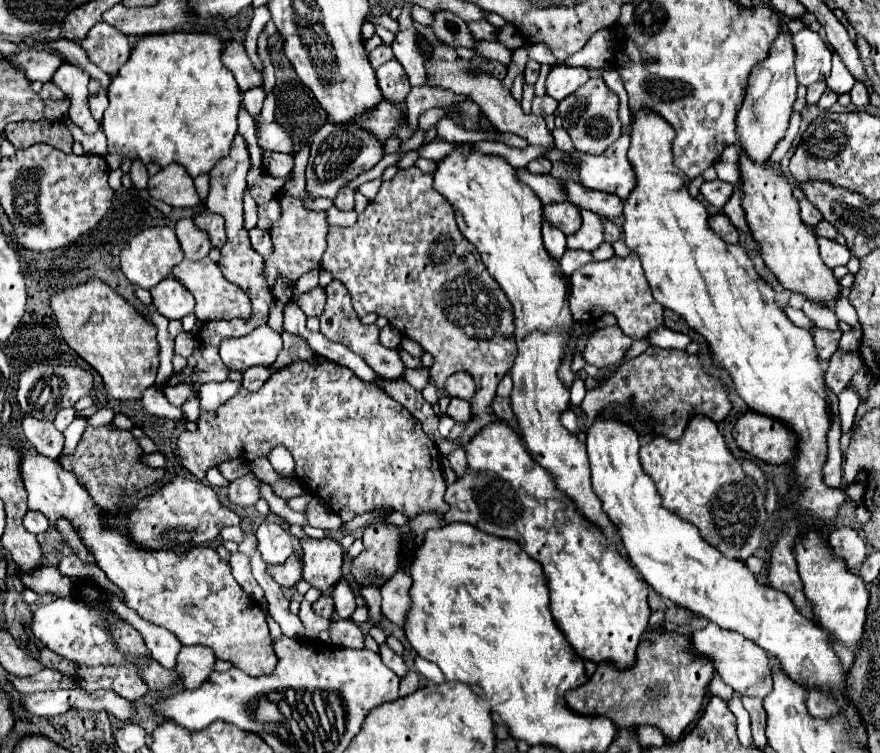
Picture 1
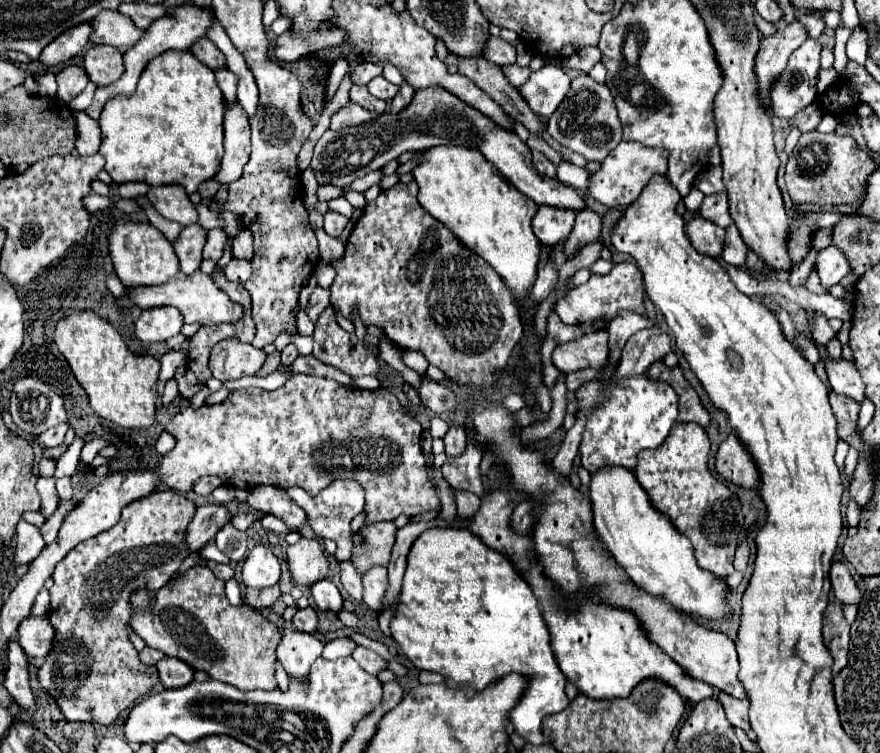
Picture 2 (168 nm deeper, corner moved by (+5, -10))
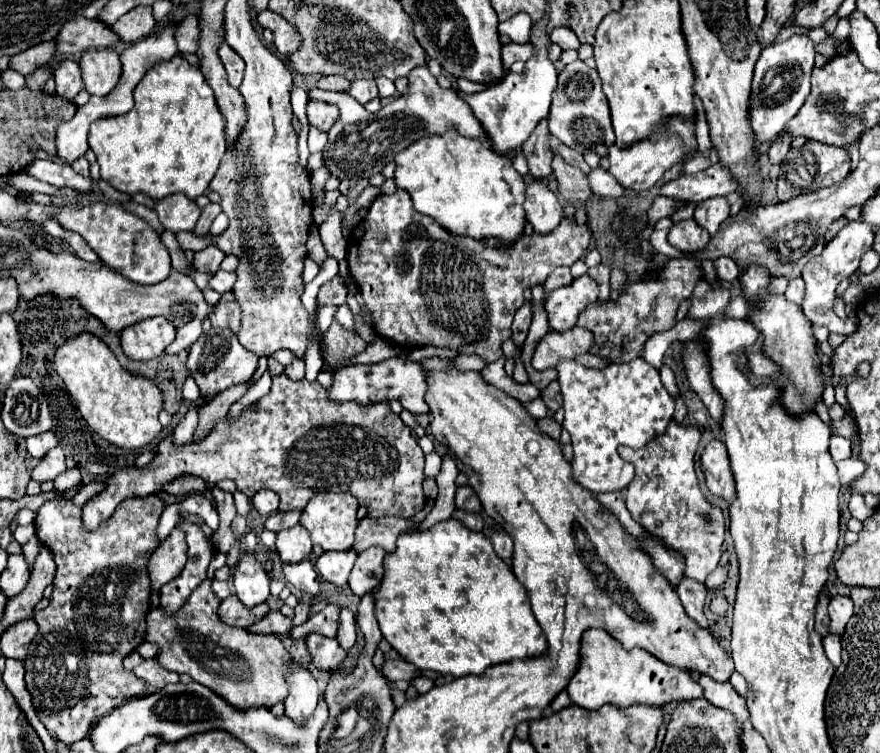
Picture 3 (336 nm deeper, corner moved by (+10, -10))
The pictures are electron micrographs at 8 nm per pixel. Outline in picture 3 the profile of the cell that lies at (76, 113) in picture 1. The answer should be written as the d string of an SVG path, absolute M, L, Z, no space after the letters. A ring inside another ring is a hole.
M71 59L61 61L55 67L53 77L55 77L55 83L57 83L57 95L61 95L61 97L65 97L69 101L83 89L81 69L79 69L77 61L71 61Z

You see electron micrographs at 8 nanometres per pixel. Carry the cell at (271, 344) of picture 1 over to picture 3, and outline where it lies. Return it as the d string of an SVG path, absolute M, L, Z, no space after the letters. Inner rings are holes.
M219 329L215 331L213 335L201 335L193 345L191 345L191 351L189 351L189 357L187 357L187 369L193 371L193 379L197 381L199 389L203 393L219 393L223 389L227 389L229 385L235 385L235 383L243 383L247 381L255 369L257 369L257 361L259 357L253 355L249 349L245 349L237 335L231 331L231 329Z

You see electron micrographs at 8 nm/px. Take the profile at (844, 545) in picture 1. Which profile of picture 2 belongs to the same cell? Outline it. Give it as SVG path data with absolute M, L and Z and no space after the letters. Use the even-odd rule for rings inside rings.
M834 561L832 563L832 569L830 569L830 581L832 581L832 589L834 589L834 595L840 603L844 605L860 605L862 601L862 595L858 591L858 585L852 577L852 573L848 571L846 563L838 563Z

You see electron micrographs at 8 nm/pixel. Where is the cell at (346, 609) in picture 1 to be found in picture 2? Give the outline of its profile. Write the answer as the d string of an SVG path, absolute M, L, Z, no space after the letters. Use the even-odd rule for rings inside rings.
M320 579L310 587L310 593L314 597L316 607L320 609L332 609L332 611L340 611L342 609L342 597L338 587L328 581L328 579Z

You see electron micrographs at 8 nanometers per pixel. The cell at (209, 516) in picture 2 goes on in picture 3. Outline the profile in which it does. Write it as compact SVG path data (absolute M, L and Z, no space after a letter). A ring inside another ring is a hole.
M175 527L171 535L157 547L149 561L149 577L153 591L159 591L165 583L175 579L187 563L185 555L185 531Z

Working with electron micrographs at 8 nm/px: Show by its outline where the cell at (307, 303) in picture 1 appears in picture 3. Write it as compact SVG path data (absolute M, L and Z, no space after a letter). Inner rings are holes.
M339 277L323 283L317 295L319 305L343 305L345 299L347 299L347 289Z

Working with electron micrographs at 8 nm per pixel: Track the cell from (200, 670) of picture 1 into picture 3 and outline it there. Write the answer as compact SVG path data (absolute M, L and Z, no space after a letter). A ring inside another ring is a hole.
M145 659L139 667L133 669L133 673L145 679L155 689L163 689L169 683L179 683L179 675L175 671L165 671L163 667L159 667L155 659Z

